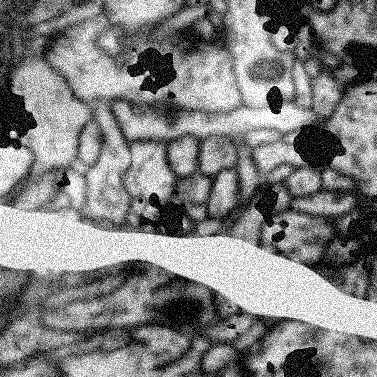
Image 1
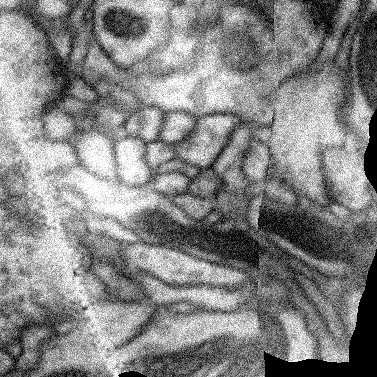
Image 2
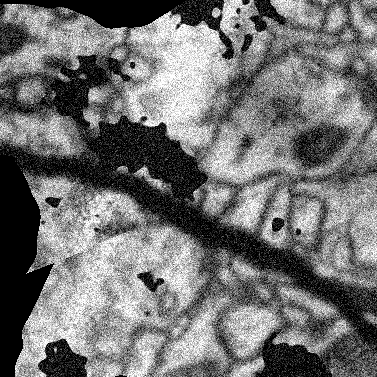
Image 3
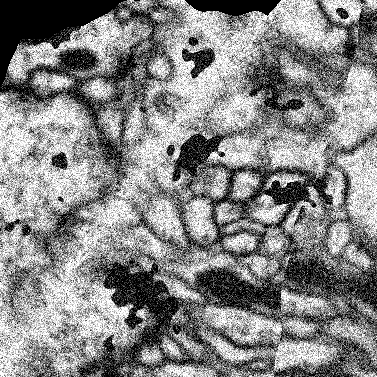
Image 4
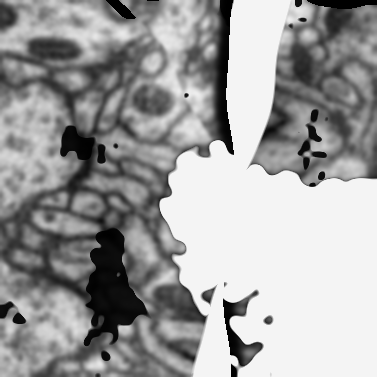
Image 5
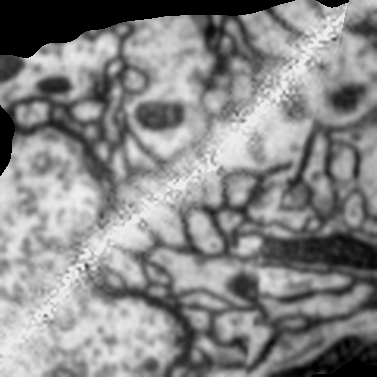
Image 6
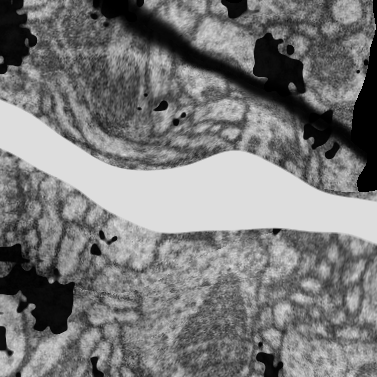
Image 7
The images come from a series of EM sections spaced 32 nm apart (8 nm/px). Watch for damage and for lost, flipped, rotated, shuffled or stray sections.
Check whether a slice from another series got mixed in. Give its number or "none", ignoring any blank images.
7

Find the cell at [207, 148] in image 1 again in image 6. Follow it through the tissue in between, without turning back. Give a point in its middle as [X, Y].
[208, 191]

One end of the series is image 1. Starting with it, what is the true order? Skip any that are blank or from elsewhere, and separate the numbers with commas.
1, 5, 4, 2, 6, 3

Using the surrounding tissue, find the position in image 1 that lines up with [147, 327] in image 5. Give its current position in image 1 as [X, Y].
[195, 350]

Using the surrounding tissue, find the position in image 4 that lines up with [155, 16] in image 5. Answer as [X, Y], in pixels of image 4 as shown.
[175, 42]

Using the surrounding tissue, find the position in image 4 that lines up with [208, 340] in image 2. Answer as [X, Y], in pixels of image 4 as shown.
[289, 367]

